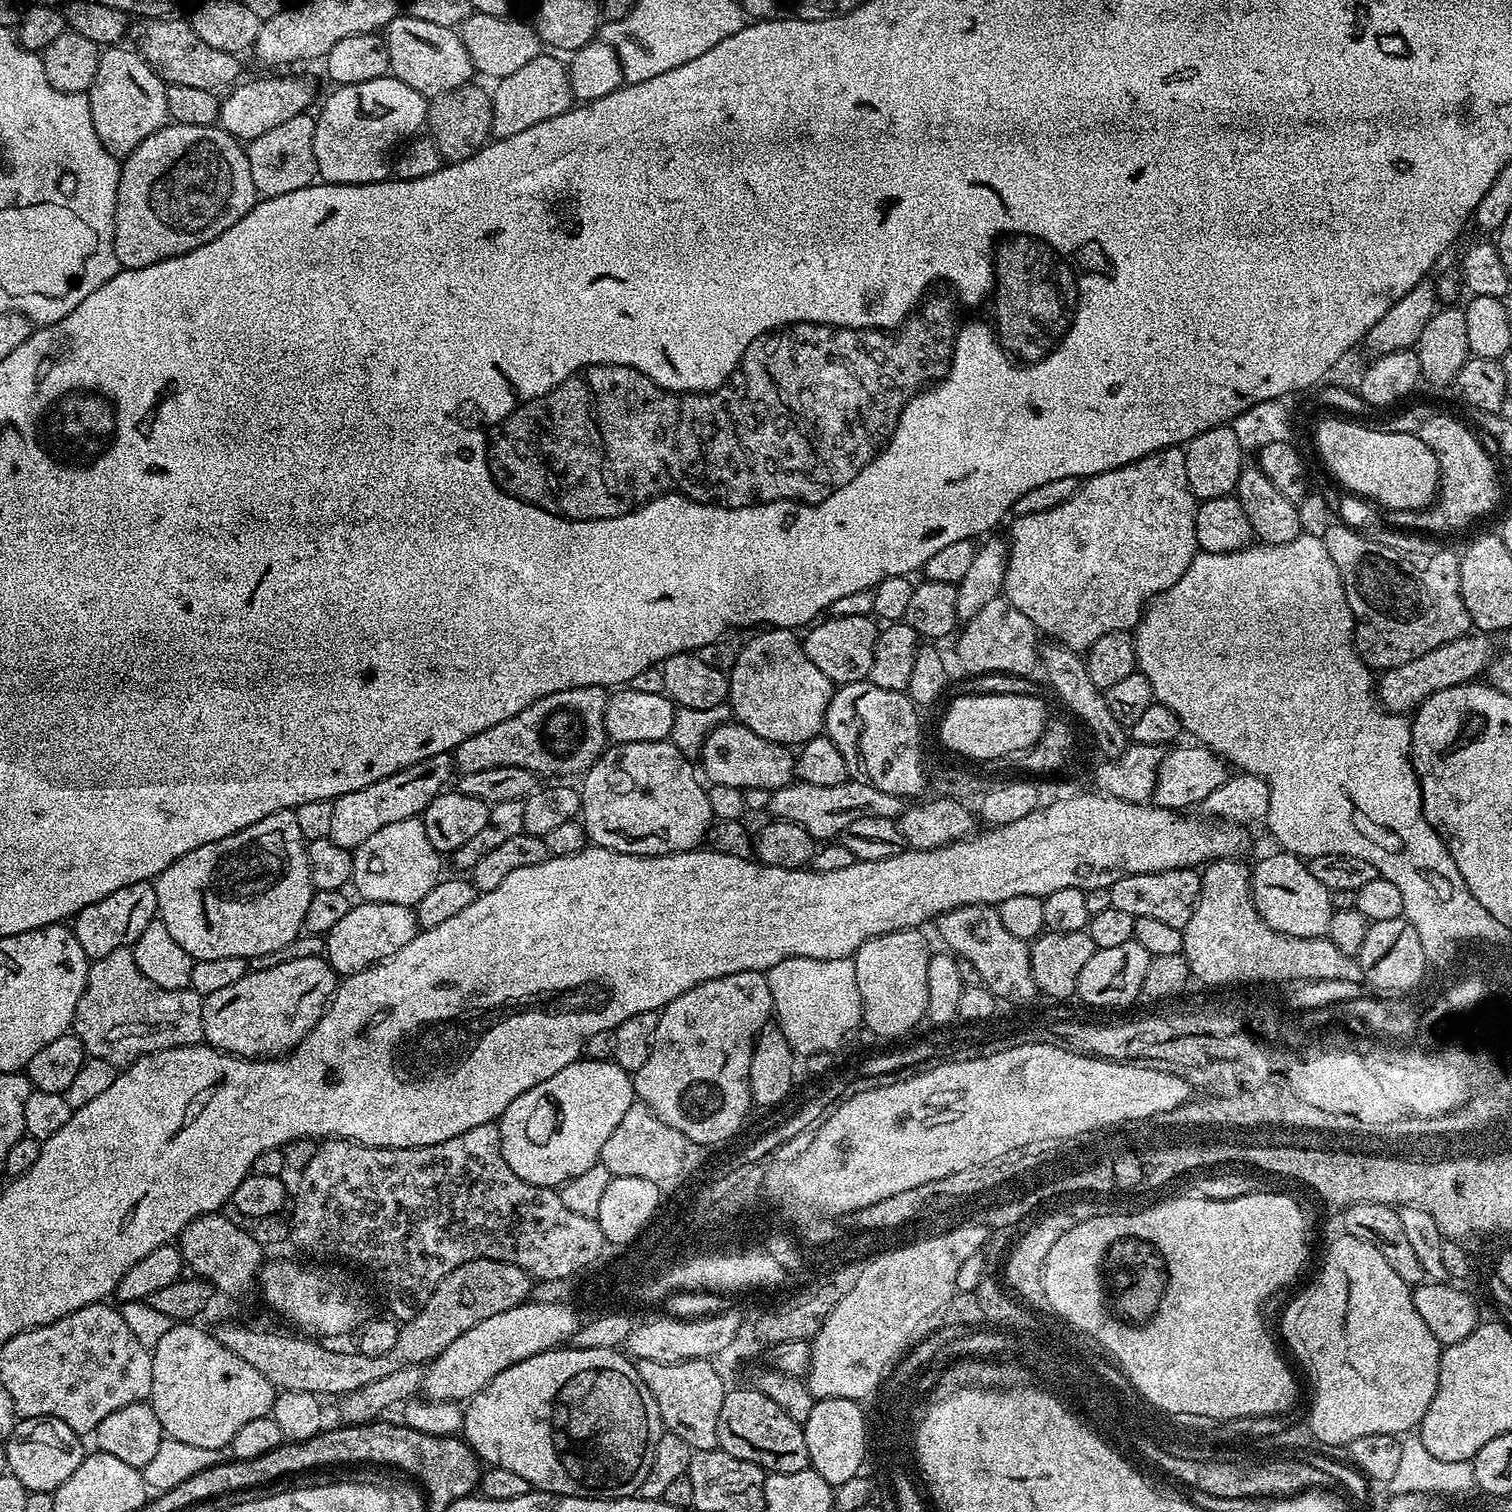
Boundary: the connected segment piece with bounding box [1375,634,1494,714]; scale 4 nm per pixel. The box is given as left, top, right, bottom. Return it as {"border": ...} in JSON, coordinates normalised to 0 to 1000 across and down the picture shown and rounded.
{"border":[[[972,419],[962,422],[962,425],[956,425],[954,427],[951,427],[951,430],[946,430],[946,433],[940,433],[940,435],[935,435],[935,438],[930,438],[924,442],[916,442],[912,445],[911,452],[909,453],[910,460],[912,465],[915,466],[917,470],[924,472],[931,472],[939,468],[939,465],[943,462],[946,462],[946,459],[951,459],[951,456],[956,456],[959,454],[964,454],[965,452],[970,452],[976,450],[976,447],[982,444],[984,440],[987,438],[988,433],[988,426],[987,429],[987,421],[984,419]]]}

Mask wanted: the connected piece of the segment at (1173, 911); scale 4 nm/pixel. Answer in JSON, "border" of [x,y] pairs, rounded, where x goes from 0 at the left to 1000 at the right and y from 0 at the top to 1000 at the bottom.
{"border":[[[777,574],[761,578],[747,578],[745,581],[739,581],[739,583],[737,583],[734,587],[735,601],[743,602],[744,604],[751,607],[764,607],[782,615],[784,610],[787,610],[787,604],[790,604],[790,599],[794,593],[794,580],[794,577],[791,574]]]}

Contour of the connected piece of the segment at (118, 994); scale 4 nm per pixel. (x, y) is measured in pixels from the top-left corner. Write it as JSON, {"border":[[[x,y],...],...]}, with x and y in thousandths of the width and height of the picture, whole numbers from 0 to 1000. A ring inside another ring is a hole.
{"border":[[[79,627],[75,631],[70,631],[70,634],[59,637],[57,652],[54,660],[52,660],[47,682],[56,690],[59,699],[84,705],[103,696],[133,690],[134,665],[134,661],[126,653],[110,655],[102,652],[91,642],[87,627]]]}

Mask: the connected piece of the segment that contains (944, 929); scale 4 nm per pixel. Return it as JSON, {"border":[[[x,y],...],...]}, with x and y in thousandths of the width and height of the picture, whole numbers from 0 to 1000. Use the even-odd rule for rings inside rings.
{"border":[[[653,598],[634,599],[620,606],[624,626],[634,634],[642,636],[647,642],[648,650],[654,653],[662,662],[677,664],[687,659],[681,639],[681,624],[679,622],[671,620],[660,607],[658,600]]]}

